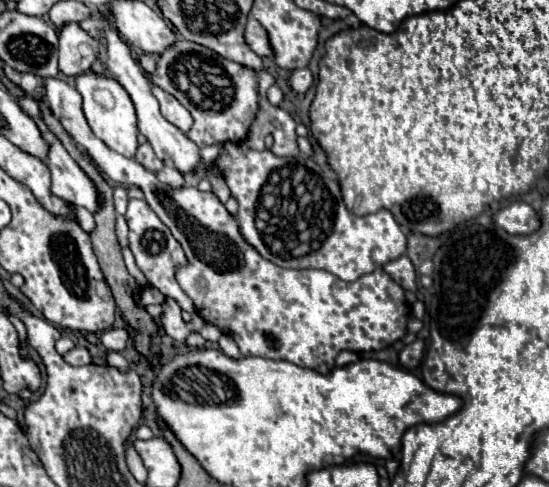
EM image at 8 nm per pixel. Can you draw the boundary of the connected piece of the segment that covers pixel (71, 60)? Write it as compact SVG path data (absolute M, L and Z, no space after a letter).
M70 22L70 24L62 26L62 30L60 30L60 62L58 62L58 68L62 74L74 78L80 72L88 72L92 62L98 58L98 52L100 52L100 40L92 38L86 30L82 30L78 22Z

